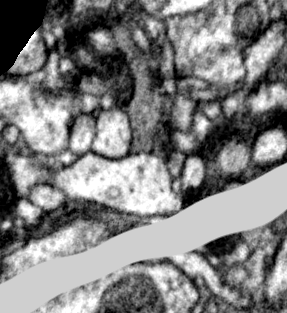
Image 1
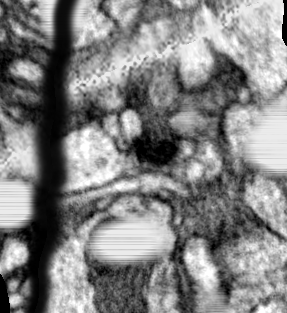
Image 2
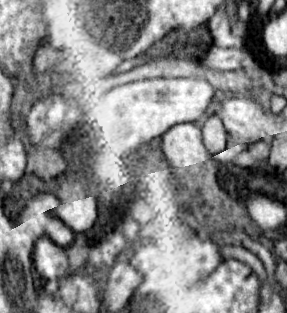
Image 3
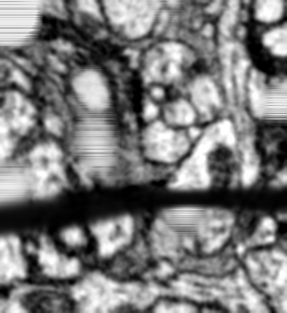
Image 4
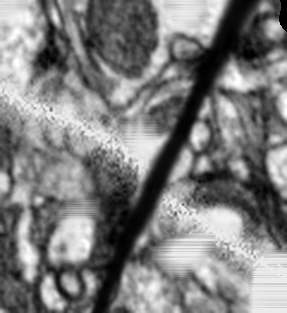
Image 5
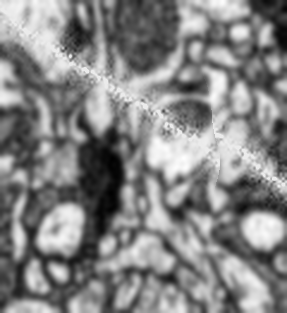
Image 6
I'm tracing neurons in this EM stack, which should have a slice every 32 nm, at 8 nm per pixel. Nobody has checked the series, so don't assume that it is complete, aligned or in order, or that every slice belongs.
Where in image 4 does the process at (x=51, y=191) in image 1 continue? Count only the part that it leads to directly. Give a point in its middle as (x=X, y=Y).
(x=257, y=92)

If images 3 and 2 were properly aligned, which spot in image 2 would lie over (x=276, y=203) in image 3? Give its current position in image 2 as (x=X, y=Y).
(x=20, y=81)

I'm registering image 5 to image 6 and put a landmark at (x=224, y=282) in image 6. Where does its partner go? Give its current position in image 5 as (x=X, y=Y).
(x=205, y=287)

